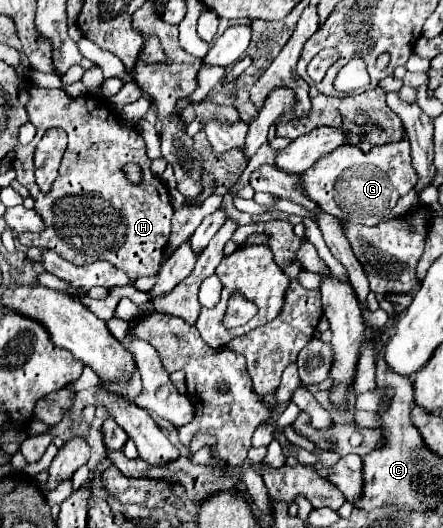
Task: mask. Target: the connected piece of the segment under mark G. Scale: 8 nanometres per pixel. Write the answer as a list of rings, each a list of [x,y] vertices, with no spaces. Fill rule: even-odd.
[[[401,140],[387,146],[375,146],[369,152],[343,144],[319,158],[309,170],[301,172],[299,180],[303,196],[313,200],[323,212],[345,218],[351,224],[375,226],[395,208],[397,200],[415,186],[417,176],[411,168],[409,144],[407,140]]]

